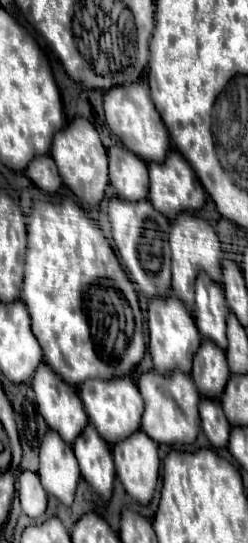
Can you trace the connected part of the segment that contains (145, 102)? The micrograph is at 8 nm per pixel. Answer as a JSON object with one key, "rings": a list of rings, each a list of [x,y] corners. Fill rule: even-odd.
{"rings":[[[137,81],[123,87],[113,87],[105,93],[105,121],[109,129],[119,137],[119,141],[135,155],[139,155],[145,163],[163,163],[169,151],[169,133],[151,103],[147,83]]]}

